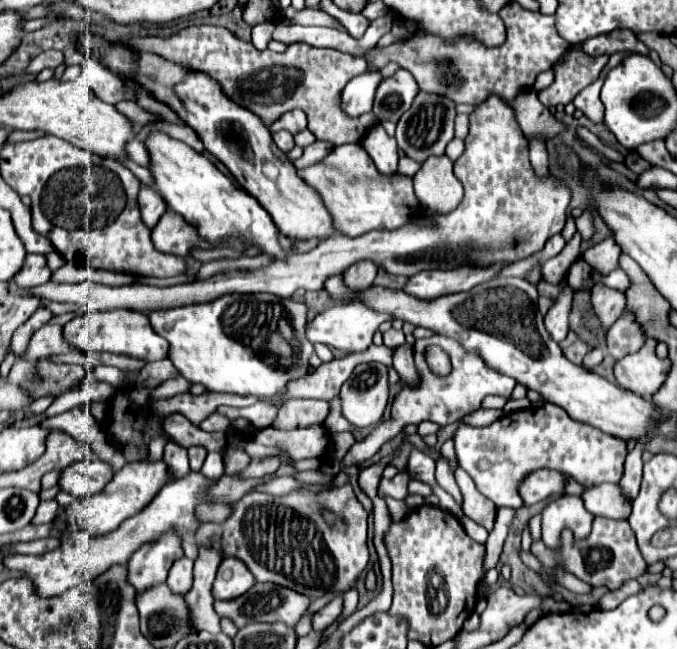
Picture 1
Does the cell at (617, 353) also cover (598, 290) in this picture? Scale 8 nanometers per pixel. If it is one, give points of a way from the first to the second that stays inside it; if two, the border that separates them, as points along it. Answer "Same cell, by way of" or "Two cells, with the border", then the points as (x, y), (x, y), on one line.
Two cells, with the border (605, 331), (608, 331), (615, 324), (615, 321), (617, 321), (617, 319), (619, 319), (619, 317), (621, 317), (621, 315), (627, 311)

